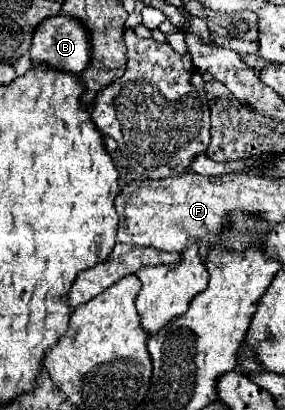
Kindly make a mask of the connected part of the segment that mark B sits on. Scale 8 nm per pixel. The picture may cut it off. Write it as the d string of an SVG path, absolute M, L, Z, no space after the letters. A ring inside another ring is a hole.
M54 16L54 18L44 20L34 32L32 50L30 50L32 66L48 66L54 70L78 74L88 66L90 54L92 54L92 48L90 48L88 32L78 20L72 20L66 16Z

